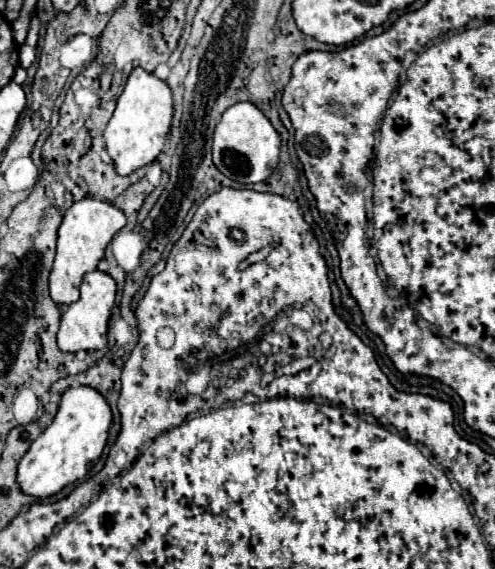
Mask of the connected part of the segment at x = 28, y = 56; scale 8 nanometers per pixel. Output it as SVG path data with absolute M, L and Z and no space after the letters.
M23 44L23 46L19 48L19 62L21 62L21 66L23 66L23 68L29 68L29 66L33 64L33 60L35 60L35 50L33 50L31 46Z

